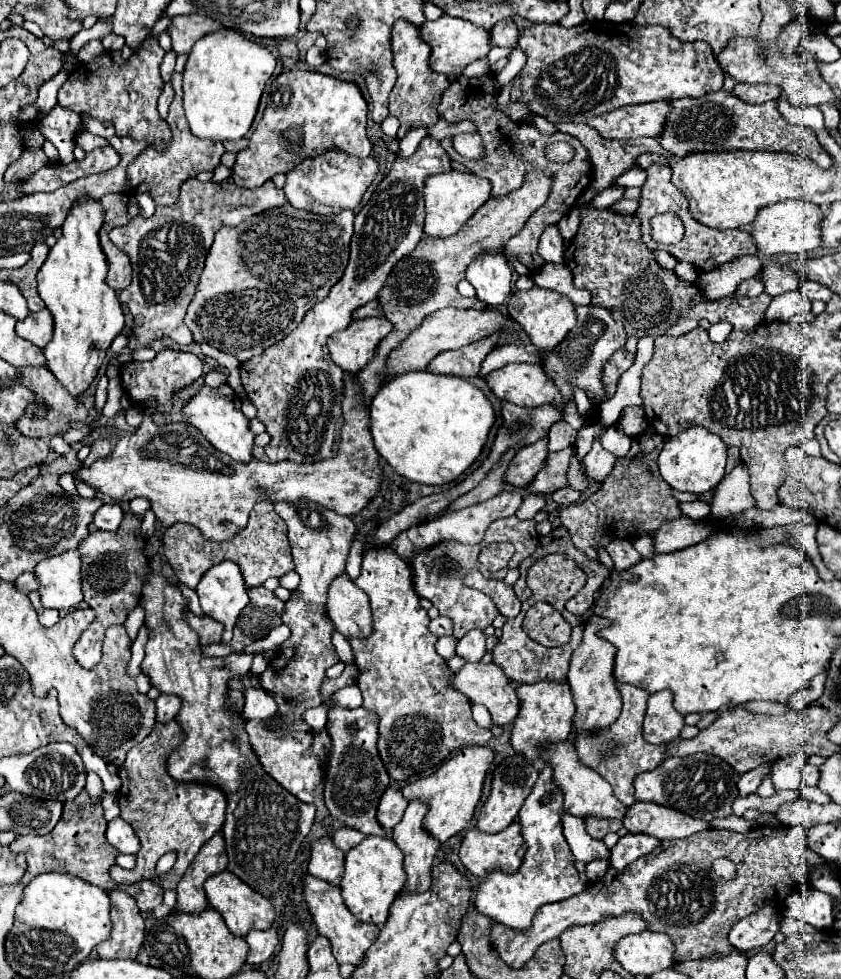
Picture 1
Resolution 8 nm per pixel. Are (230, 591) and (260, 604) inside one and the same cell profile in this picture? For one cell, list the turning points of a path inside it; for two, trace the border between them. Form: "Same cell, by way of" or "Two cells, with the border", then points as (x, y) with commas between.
Two cells, with the border (222, 642), (229, 644), (232, 641), (233, 629), (237, 619), (250, 601), (248, 588)

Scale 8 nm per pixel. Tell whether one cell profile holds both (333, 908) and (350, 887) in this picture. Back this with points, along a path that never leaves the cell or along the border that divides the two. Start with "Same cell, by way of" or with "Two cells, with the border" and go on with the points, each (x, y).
Two cells, with the border (340, 886), (344, 904), (349, 908), (349, 911), (359, 921), (372, 923), (380, 928)

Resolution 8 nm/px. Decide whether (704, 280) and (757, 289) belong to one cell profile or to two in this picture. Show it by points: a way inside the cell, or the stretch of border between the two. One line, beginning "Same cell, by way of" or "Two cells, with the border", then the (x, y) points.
Two cells, with the border (735, 293), (737, 292), (739, 285), (741, 285), (743, 281), (746, 281), (748, 278), (753, 278), (755, 275), (757, 275)

